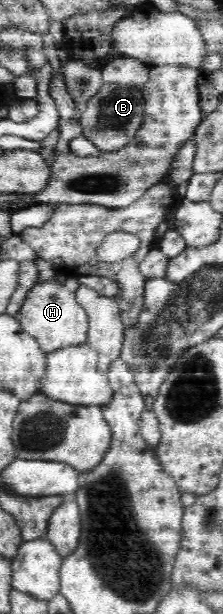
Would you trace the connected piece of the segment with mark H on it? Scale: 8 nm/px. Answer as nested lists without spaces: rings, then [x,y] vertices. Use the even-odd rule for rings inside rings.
[[[56,277],[45,283],[36,283],[27,293],[23,304],[18,321],[28,335],[38,340],[45,353],[86,344],[86,335],[89,333],[86,311],[77,302],[75,293],[68,291],[65,284],[56,282]]]

